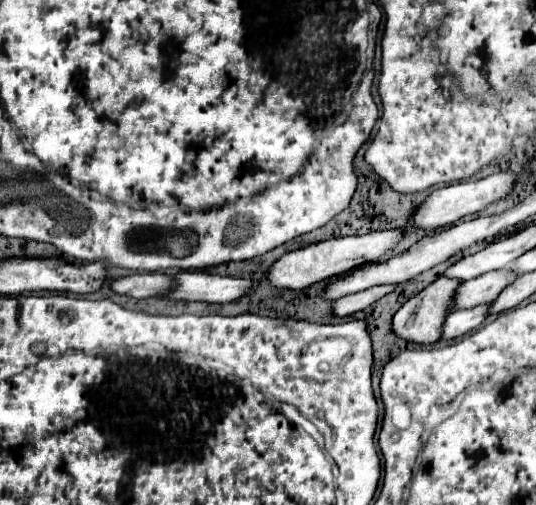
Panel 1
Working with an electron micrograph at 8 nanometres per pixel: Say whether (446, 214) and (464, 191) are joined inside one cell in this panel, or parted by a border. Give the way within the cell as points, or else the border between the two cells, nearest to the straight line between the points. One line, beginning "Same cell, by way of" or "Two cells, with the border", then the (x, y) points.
Same cell, by way of (453, 201)

